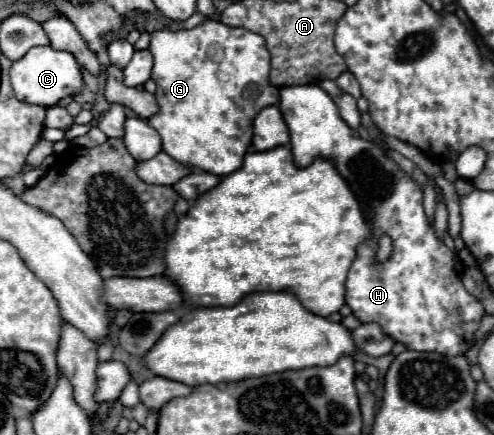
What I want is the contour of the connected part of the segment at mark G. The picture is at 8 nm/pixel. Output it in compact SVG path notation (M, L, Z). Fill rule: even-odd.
M208 19L194 29L162 29L152 33L150 53L154 55L152 79L156 81L158 113L148 119L162 137L162 149L178 163L214 173L218 177L240 169L242 159L252 143L252 119L264 107L278 103L278 89L270 85L270 53L264 37L242 27L228 27L216 19Z

